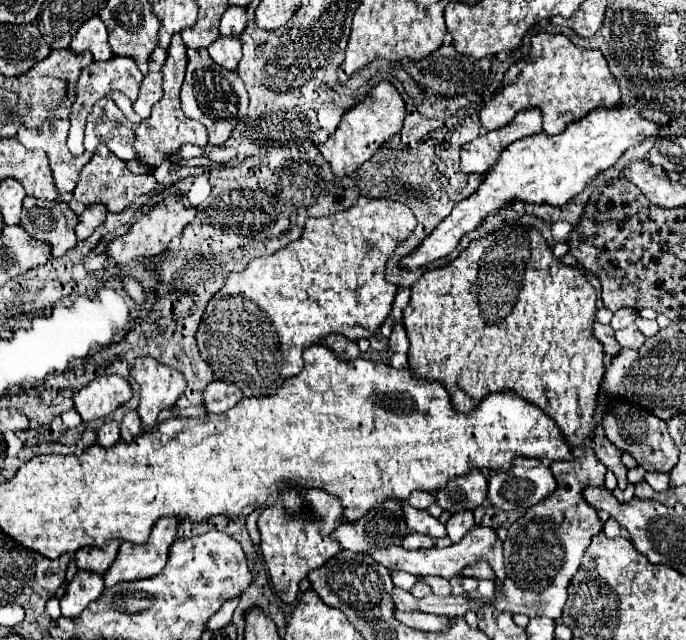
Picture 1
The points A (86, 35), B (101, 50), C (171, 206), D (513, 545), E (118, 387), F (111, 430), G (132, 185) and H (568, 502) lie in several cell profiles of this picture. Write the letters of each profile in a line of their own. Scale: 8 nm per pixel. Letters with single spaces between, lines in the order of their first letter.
A B
C
D H
E
F
G

